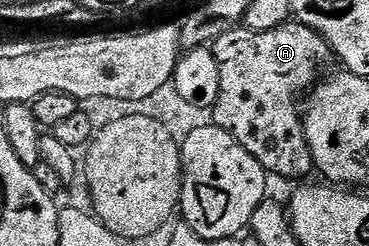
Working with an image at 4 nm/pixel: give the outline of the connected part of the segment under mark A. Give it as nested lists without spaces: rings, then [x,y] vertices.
[[[293,19],[286,25],[274,27],[274,31],[261,33],[233,27],[214,42],[211,50],[214,59],[218,59],[218,73],[222,75],[218,99],[210,110],[211,120],[222,131],[234,135],[234,139],[238,139],[238,143],[242,143],[242,147],[246,147],[246,151],[250,151],[250,155],[254,155],[254,159],[258,159],[273,178],[311,174],[314,169],[312,152],[304,134],[302,105],[296,102],[296,93],[307,94],[321,76],[320,65],[326,64],[328,57],[330,61],[330,50],[324,36]]]

